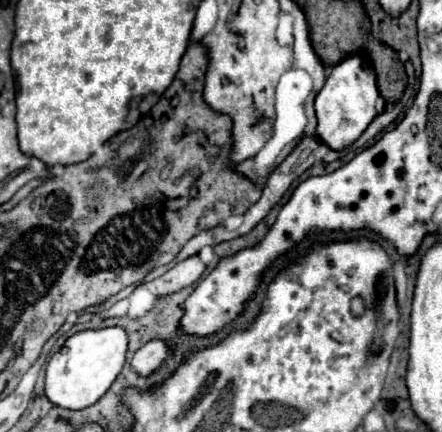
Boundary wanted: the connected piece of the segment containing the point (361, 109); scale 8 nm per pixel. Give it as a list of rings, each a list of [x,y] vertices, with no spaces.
[[[354,54],[334,64],[330,68],[324,88],[318,92],[314,100],[314,110],[318,118],[316,132],[320,140],[332,150],[342,150],[342,148],[348,148],[352,142],[356,142],[360,134],[368,128],[368,124],[374,120],[374,116],[378,114],[374,108],[376,98],[378,98],[376,74],[368,58],[364,60],[364,56]]]

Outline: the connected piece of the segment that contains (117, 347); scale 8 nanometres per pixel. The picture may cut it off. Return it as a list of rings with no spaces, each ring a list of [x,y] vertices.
[[[120,326],[82,330],[72,334],[46,366],[48,400],[68,410],[82,410],[92,406],[106,394],[110,384],[120,374],[126,362],[126,350],[128,350],[128,336]]]

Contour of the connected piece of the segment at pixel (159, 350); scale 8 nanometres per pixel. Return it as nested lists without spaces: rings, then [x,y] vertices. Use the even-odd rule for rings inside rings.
[[[150,340],[146,342],[132,358],[132,370],[138,372],[140,376],[152,374],[168,356],[170,346],[162,340]]]

